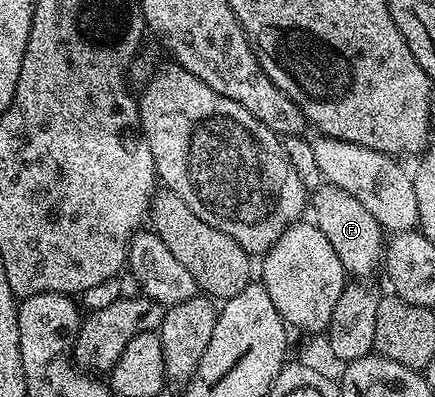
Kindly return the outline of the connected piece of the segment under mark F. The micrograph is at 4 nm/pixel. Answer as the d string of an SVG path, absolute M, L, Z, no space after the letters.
M326 182L320 185L316 192L314 189L310 193L309 208L312 213L315 211L314 224L321 234L325 234L325 238L329 238L333 250L337 250L337 258L341 258L344 273L351 278L367 278L363 276L373 275L378 268L380 271L385 260L385 230L377 218L373 218L373 214L369 214L369 210L365 210L365 206L361 206L353 194L341 190L341 186Z

